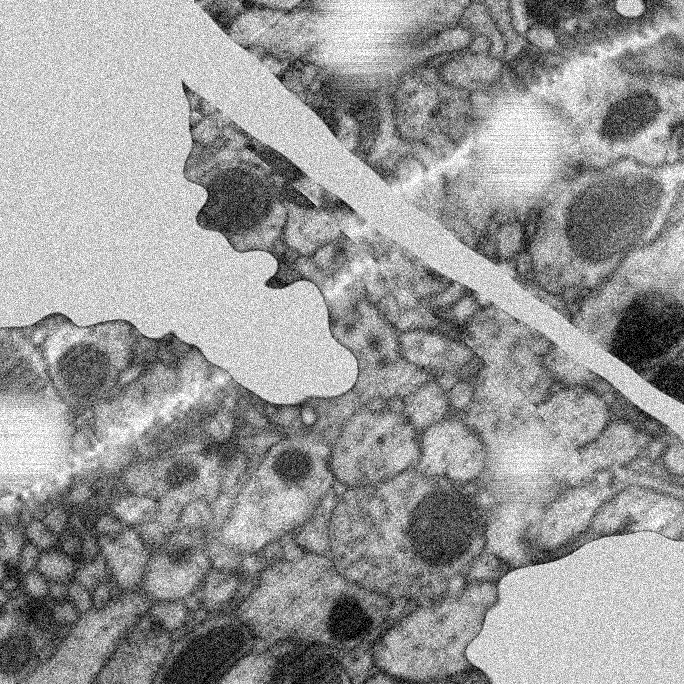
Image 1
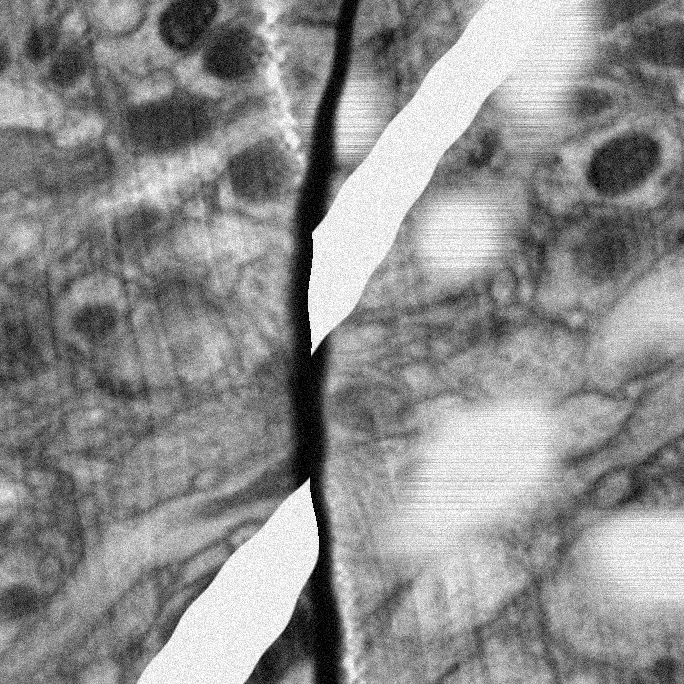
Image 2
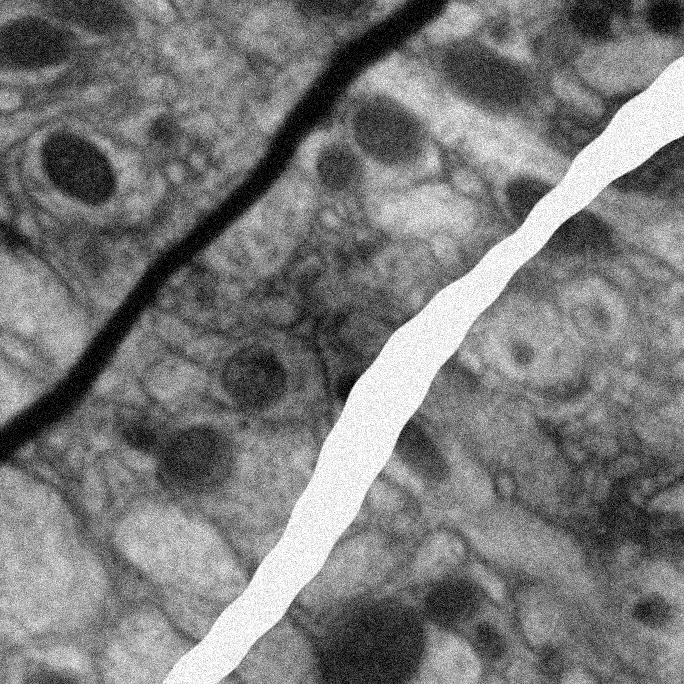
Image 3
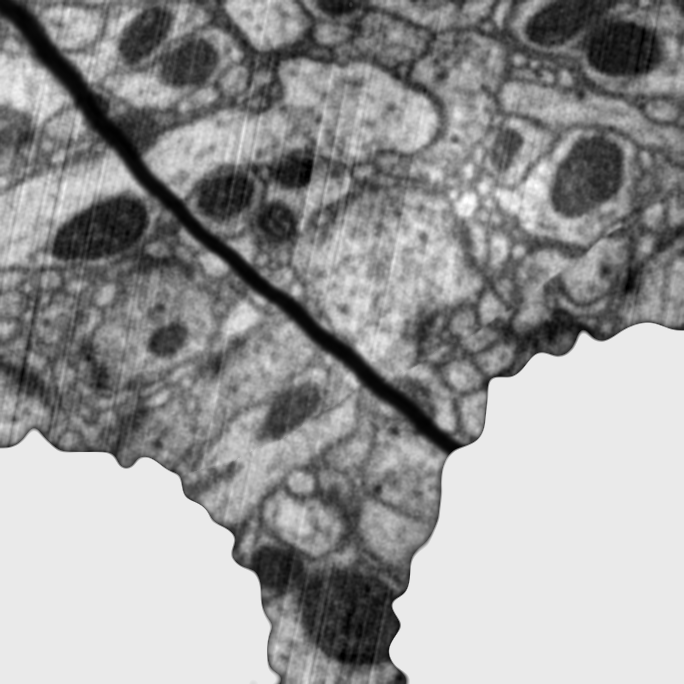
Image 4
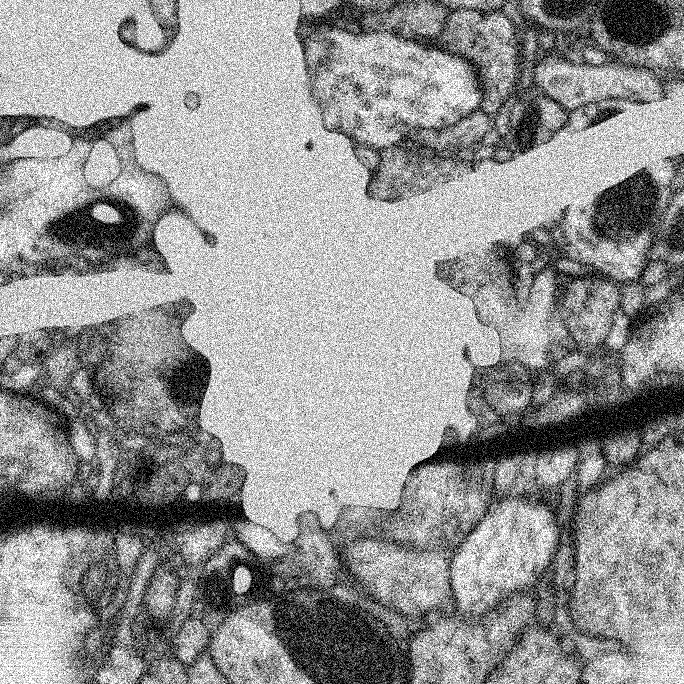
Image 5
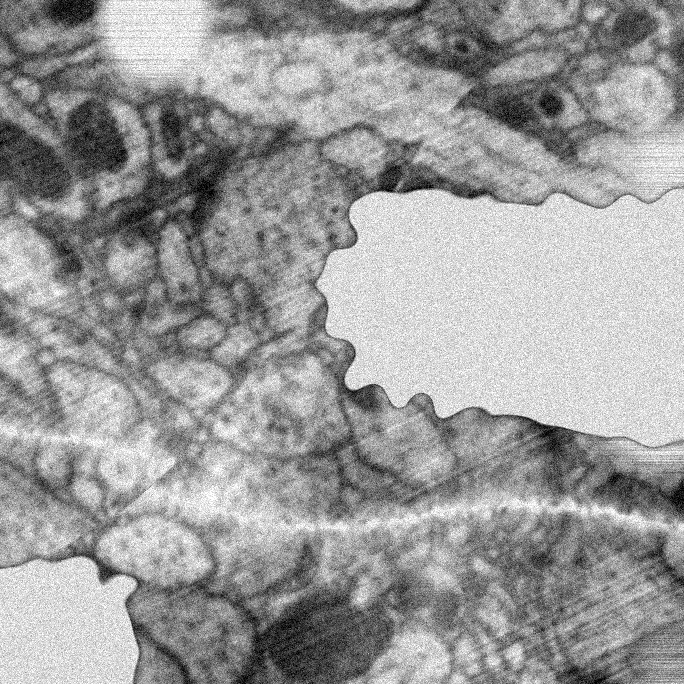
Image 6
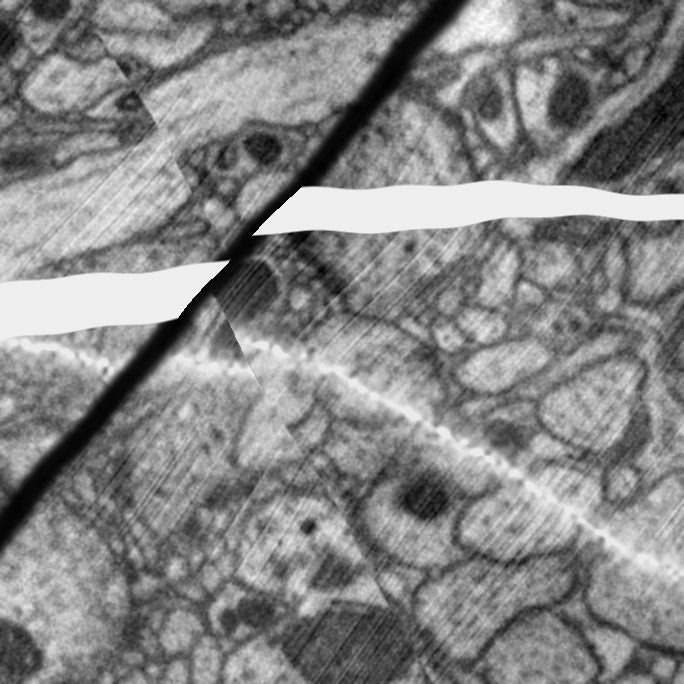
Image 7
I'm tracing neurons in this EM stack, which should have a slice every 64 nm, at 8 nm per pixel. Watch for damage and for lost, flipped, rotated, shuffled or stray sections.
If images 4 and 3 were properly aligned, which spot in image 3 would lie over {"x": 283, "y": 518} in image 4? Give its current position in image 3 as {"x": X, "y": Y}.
{"x": 444, "y": 551}

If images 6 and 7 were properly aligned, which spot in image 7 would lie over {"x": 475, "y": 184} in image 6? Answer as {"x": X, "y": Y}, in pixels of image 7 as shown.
{"x": 201, "y": 143}

